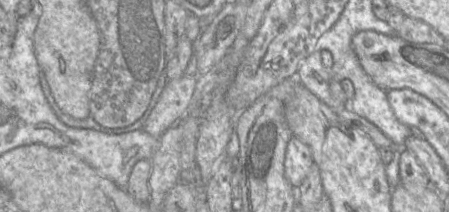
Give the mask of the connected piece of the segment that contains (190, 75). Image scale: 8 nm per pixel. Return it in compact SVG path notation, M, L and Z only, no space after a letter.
M193 53L187 70L178 79L169 81L156 105L143 124L142 130L159 137L164 131L189 113L199 71Z

